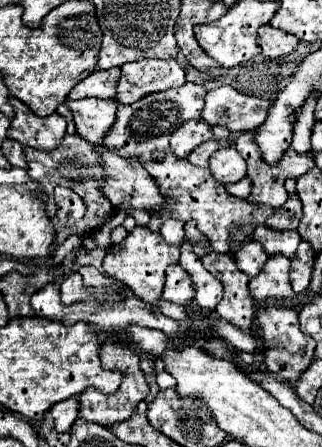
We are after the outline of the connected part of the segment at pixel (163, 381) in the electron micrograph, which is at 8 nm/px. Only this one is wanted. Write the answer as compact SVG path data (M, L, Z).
M156 360L156 380L158 380L158 386L160 386L162 390L166 390L166 388L170 388L170 386L176 386L174 376L164 370L164 362L162 362L162 360Z

